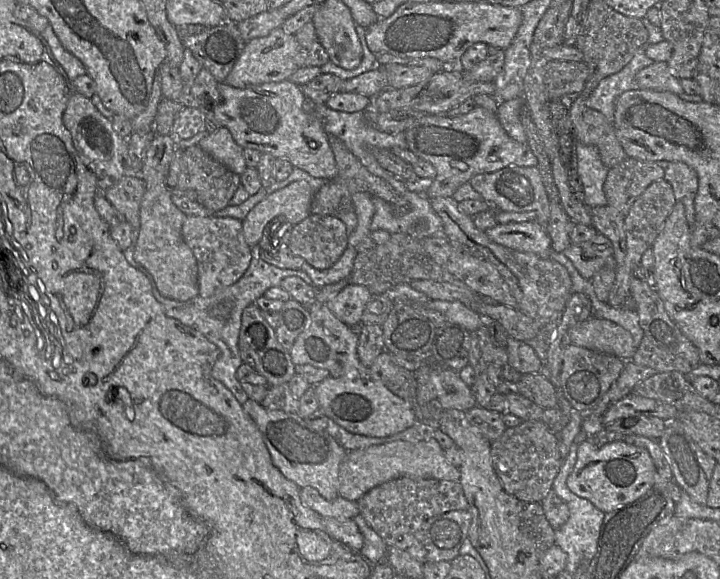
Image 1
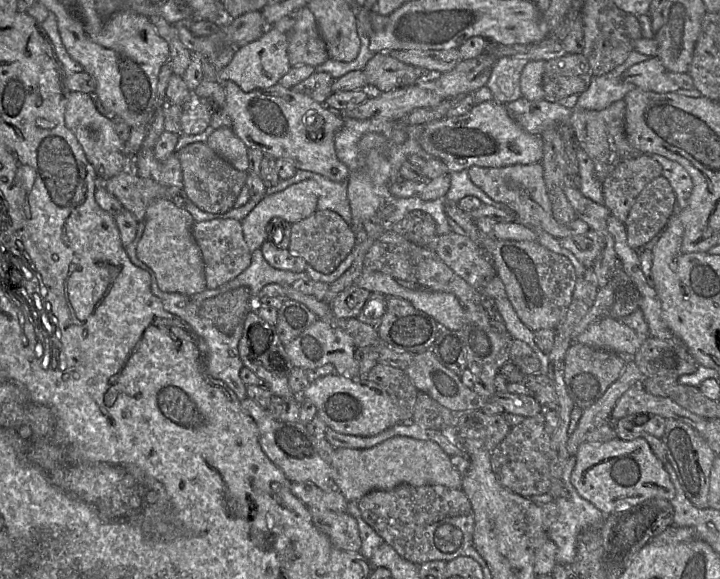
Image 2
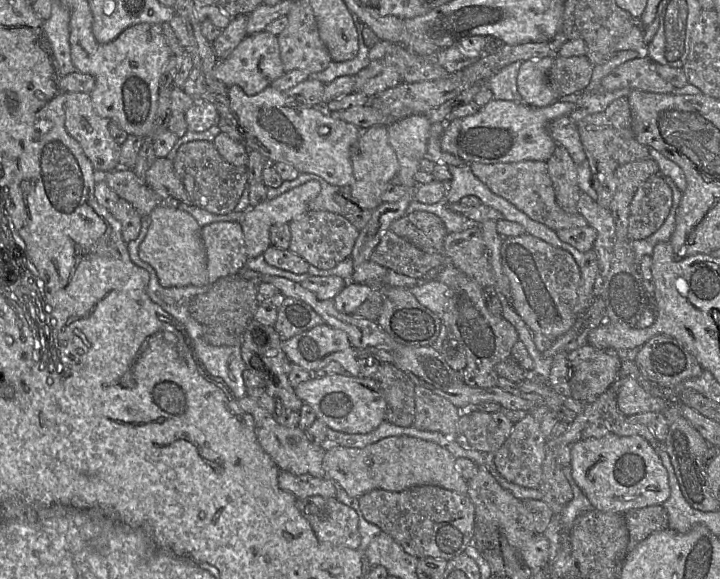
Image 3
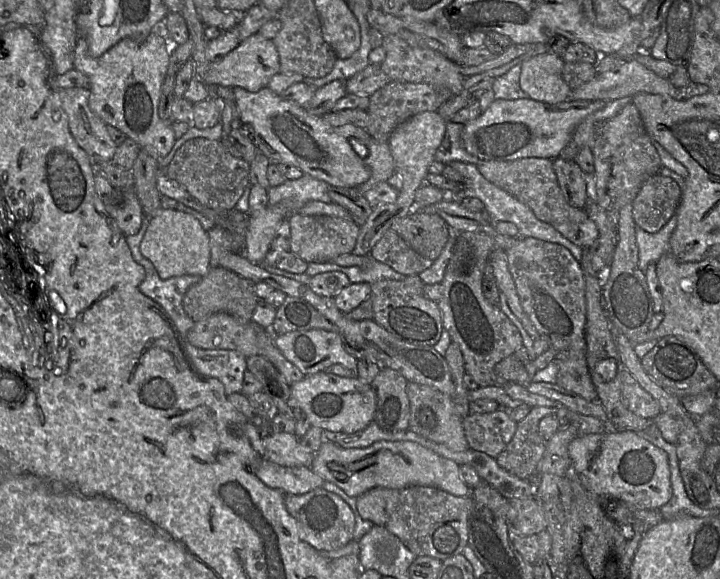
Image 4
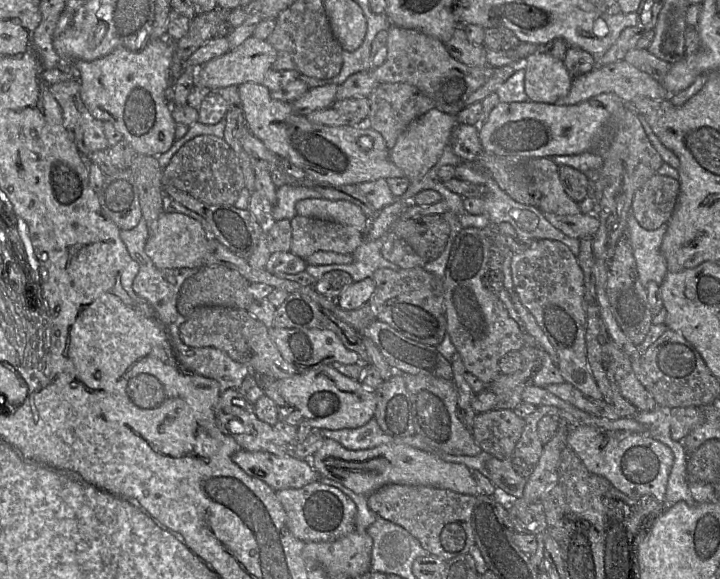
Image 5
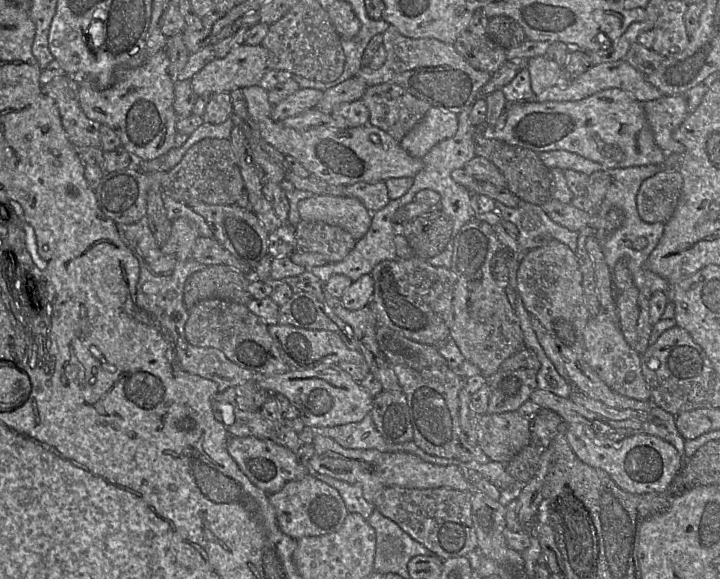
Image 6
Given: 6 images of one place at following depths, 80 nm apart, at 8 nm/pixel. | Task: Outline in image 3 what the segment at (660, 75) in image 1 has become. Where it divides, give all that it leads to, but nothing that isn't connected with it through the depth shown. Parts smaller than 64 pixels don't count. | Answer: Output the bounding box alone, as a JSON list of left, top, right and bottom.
[602,57,675,94]

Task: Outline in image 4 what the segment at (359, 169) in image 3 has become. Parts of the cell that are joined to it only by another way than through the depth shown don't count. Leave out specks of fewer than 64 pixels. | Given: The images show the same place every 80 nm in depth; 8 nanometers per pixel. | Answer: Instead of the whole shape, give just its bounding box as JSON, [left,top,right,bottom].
[358,138,395,195]

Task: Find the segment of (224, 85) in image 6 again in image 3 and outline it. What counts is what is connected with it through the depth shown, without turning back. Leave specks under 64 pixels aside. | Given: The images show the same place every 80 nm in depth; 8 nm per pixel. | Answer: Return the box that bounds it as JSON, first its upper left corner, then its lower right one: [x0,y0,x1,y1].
[213,30,284,95]

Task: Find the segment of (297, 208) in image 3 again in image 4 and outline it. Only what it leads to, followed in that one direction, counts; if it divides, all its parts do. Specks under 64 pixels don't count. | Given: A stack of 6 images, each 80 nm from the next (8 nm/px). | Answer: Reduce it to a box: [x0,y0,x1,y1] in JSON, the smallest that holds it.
[233,203,287,264]

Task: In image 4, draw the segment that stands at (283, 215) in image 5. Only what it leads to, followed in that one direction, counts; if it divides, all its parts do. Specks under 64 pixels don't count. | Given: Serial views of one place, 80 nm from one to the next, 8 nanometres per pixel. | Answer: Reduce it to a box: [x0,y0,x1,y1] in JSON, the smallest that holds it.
[268,174,332,220]

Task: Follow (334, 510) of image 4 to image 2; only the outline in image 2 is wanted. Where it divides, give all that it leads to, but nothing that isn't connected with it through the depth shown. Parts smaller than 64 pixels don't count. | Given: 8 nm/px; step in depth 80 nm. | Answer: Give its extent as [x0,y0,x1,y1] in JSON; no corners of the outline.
[308,507,361,552]

